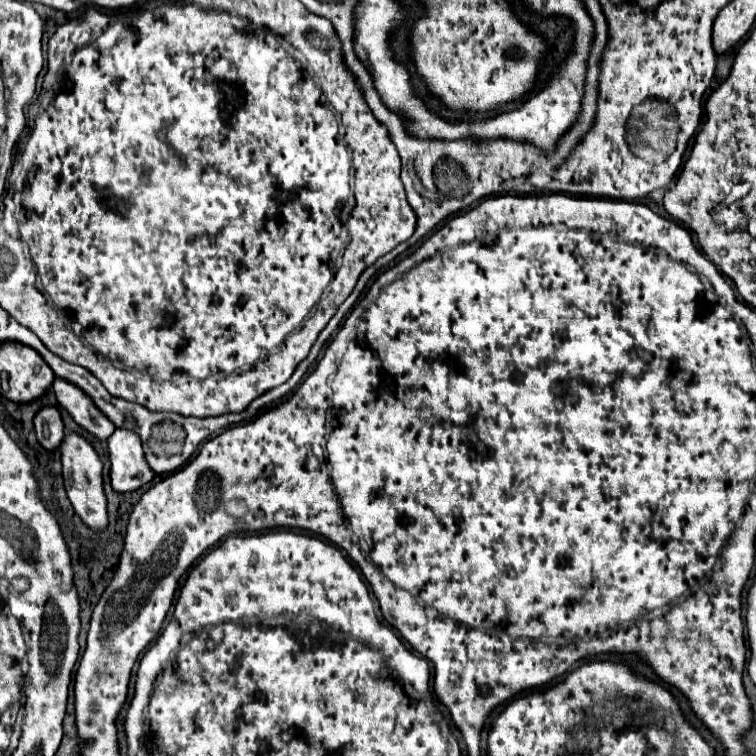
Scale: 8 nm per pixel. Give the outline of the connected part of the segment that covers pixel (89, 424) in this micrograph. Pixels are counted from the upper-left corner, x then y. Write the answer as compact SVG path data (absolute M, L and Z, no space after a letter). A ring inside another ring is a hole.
M89 396L83 402L77 402L73 398L61 398L61 406L75 418L79 426L83 426L99 440L107 440L109 434L113 434L115 430L115 424L111 420L105 420L105 416L97 412L97 406L93 404L93 400L89 400Z

